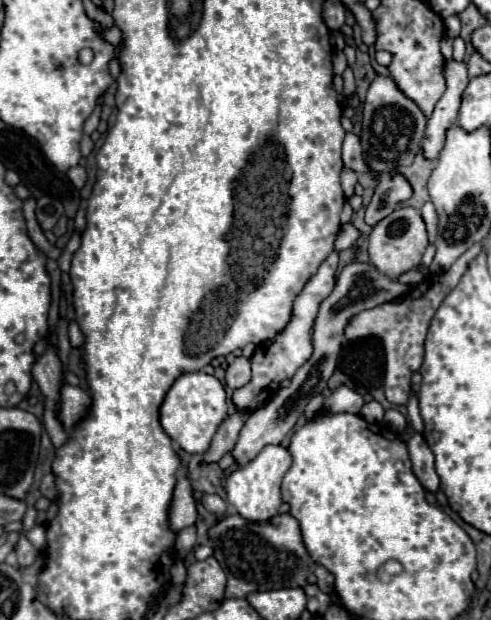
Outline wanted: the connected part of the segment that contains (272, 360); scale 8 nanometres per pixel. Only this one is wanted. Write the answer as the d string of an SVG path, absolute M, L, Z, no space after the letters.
M332 252L318 268L318 272L310 278L310 282L306 284L306 288L302 290L302 294L296 298L294 302L294 310L292 310L292 318L288 322L288 326L272 340L260 344L254 352L254 356L250 358L252 362L252 380L234 390L232 394L232 400L236 404L238 410L254 410L254 408L260 408L264 406L264 396L260 394L264 388L268 388L268 398L270 398L270 390L272 390L272 396L276 394L276 390L280 388L280 382L284 378L292 378L296 374L296 370L308 362L308 358L312 356L312 324L314 324L314 318L316 318L316 312L318 312L318 306L320 302L334 290L334 284L336 284L336 268L338 268L338 254Z

